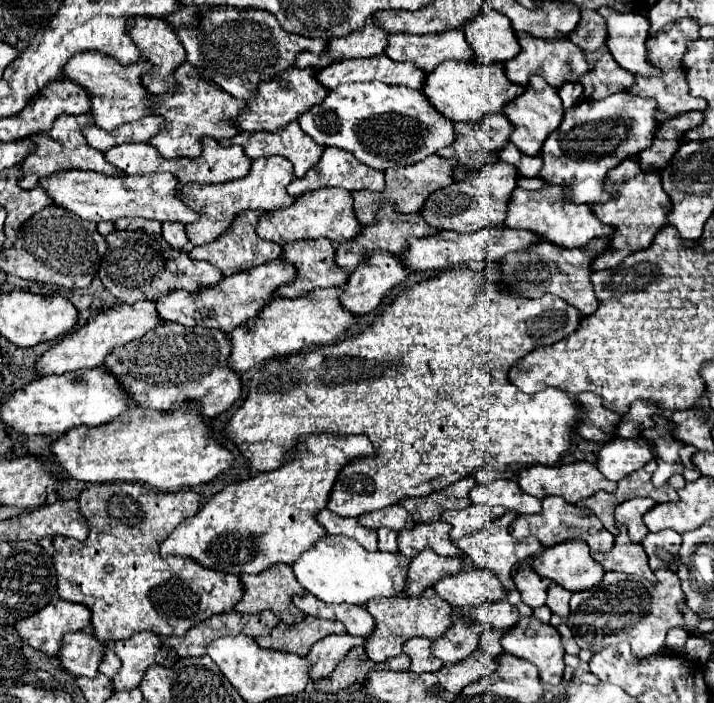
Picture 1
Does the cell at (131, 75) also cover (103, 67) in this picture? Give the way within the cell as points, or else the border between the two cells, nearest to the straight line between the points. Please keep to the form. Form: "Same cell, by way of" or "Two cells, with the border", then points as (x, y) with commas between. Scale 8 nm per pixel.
Same cell, by way of (117, 68)

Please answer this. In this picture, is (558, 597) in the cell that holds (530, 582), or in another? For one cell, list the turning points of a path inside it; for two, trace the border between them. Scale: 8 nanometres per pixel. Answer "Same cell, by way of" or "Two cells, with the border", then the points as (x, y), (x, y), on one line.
Two cells, with the border (545, 605), (546, 596), (548, 595), (548, 588), (552, 582)

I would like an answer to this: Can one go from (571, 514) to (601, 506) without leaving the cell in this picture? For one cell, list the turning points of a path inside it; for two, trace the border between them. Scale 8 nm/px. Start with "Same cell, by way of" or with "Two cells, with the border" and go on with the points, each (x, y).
Two cells, with the border (577, 504), (578, 506), (589, 508), (601, 520), (601, 523), (603, 523), (603, 525), (606, 528), (608, 528), (608, 530), (615, 536)

